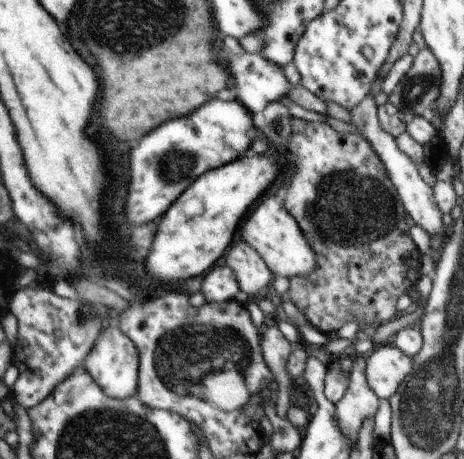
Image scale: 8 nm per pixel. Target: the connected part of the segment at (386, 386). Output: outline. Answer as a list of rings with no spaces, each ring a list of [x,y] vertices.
[[[395,345],[376,346],[367,354],[366,380],[377,398],[390,398],[412,372],[412,357]]]

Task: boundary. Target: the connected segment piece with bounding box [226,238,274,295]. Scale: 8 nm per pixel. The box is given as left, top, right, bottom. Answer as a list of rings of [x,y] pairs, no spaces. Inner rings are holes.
[[[236,238],[236,244],[228,248],[226,264],[238,277],[240,290],[248,295],[256,294],[262,288],[269,289],[273,282],[274,276],[264,264],[263,257],[240,238]]]

